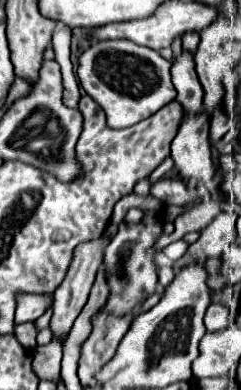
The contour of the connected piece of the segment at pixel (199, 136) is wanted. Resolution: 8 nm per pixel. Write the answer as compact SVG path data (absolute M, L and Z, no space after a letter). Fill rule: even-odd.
M207 114L187 116L171 142L171 158L175 162L173 170L179 174L187 188L199 188L213 180L217 168L211 158L209 146L209 122Z

